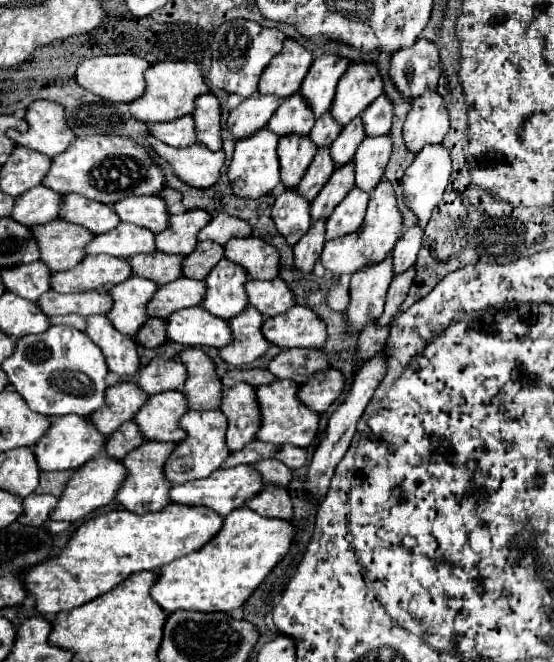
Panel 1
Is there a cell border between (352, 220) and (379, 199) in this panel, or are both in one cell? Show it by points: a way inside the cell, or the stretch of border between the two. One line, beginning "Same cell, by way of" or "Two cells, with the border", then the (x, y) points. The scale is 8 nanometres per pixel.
Two cells, with the border (325, 241), (335, 241), (336, 238), (347, 237), (348, 234), (356, 233), (363, 226), (369, 202), (369, 193)

